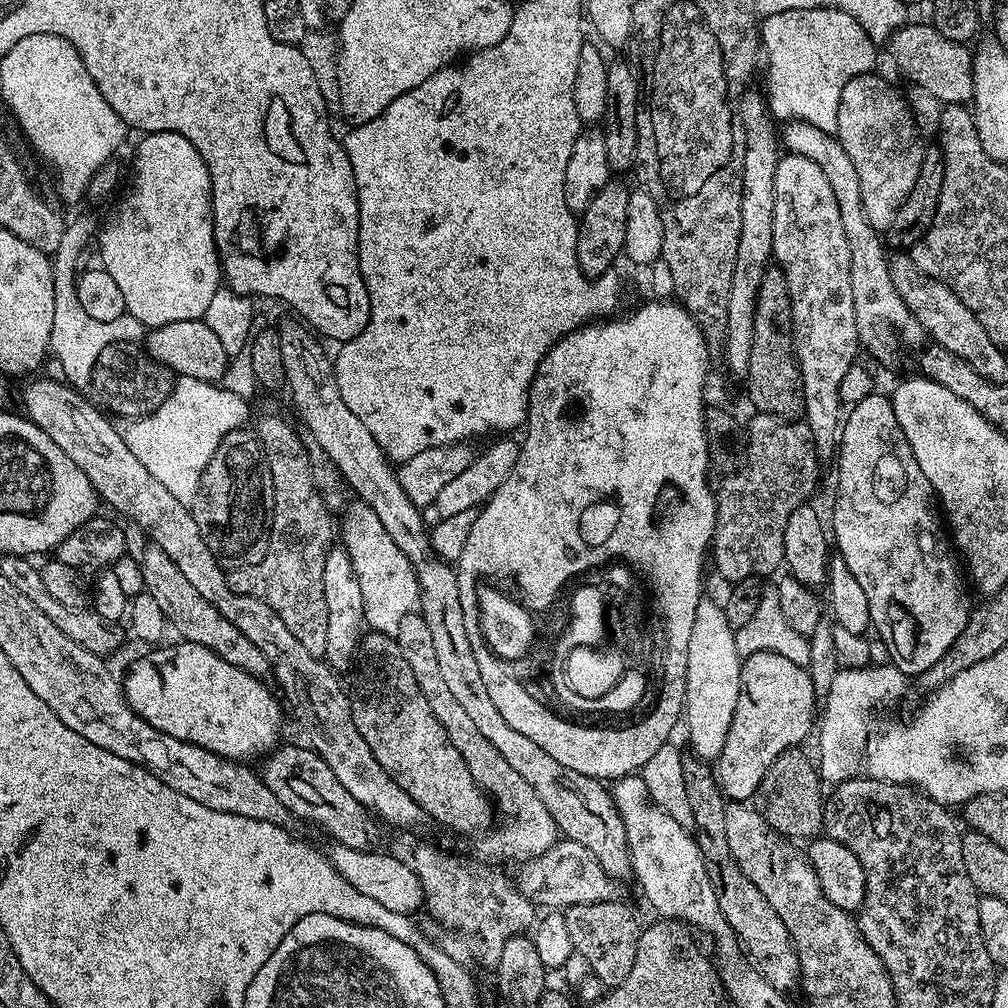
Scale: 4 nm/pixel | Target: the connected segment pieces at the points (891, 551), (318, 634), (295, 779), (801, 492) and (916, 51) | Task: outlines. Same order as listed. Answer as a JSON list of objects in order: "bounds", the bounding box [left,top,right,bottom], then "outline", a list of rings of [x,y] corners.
[{"bounds":[830,394,970,678],"outline":[[[873,394],[867,396],[862,398],[862,402],[851,405],[847,409],[846,419],[843,421],[840,434],[838,455],[834,460],[835,464],[836,501],[832,504],[832,516],[830,516],[830,523],[834,526],[834,534],[836,535],[834,541],[835,551],[845,559],[846,566],[849,567],[850,573],[854,574],[855,581],[862,586],[863,593],[866,594],[866,599],[869,602],[871,627],[874,629],[874,632],[876,630],[877,634],[888,643],[889,650],[897,656],[897,660],[894,661],[895,667],[903,675],[905,672],[906,675],[912,676],[912,678],[919,678],[923,672],[930,670],[930,666],[934,666],[934,662],[938,662],[938,658],[942,658],[942,654],[946,654],[946,650],[950,650],[950,646],[954,646],[954,638],[958,638],[958,634],[962,634],[962,630],[968,625],[970,603],[968,604],[968,596],[964,593],[964,584],[960,581],[962,568],[958,563],[957,557],[954,555],[953,549],[950,547],[950,540],[946,535],[946,528],[942,523],[941,513],[934,503],[932,487],[926,478],[926,474],[922,474],[922,470],[918,466],[918,462],[914,458],[906,438],[902,434],[898,422],[894,418],[892,402],[887,395],[879,396],[879,394]]]},{"bounds":[227,412,334,657],"outline":[[[272,412],[254,425],[256,437],[263,444],[268,458],[274,486],[272,533],[262,562],[231,569],[227,578],[234,594],[264,600],[310,654],[323,657],[326,650],[326,594],[322,594],[322,570],[326,570],[326,554],[333,543],[334,516],[314,486],[310,458],[297,425],[293,424],[286,417]]]},{"bounds":[262,742,377,850],"outline":[[[284,742],[272,748],[262,761],[264,761],[262,775],[266,786],[270,786],[274,798],[278,798],[278,802],[282,802],[282,806],[286,806],[293,817],[298,816],[302,820],[309,820],[310,823],[317,824],[322,831],[329,832],[333,836],[331,839],[335,843],[361,850],[368,850],[373,847],[372,839],[376,836],[377,824],[373,813],[364,808],[362,802],[358,802],[358,798],[354,798],[354,794],[350,794],[350,790],[346,790],[346,786],[342,786],[342,782],[338,782],[334,770],[330,770],[330,766],[326,766],[324,759],[317,752],[313,752],[311,747],[304,745],[303,748],[300,744]]]},{"bounds":[710,412,822,582],"outline":[[[756,412],[753,415],[753,420],[746,424],[746,451],[744,454],[744,463],[741,464],[737,472],[732,473],[731,476],[723,477],[719,482],[718,487],[715,489],[716,493],[716,535],[712,538],[712,546],[710,549],[711,563],[716,563],[716,572],[722,579],[728,580],[727,582],[735,582],[737,580],[754,580],[757,578],[765,578],[771,572],[779,573],[784,561],[783,550],[783,532],[786,530],[787,519],[790,514],[794,513],[796,507],[803,505],[808,495],[816,488],[816,479],[820,476],[820,467],[822,461],[816,455],[816,447],[814,446],[814,438],[810,426],[806,422],[797,422],[794,420],[782,420],[779,416],[771,416],[765,412]]]},{"bounds":[892,22,973,105],"outline":[[[909,22],[892,35],[892,60],[900,67],[900,72],[908,80],[913,80],[924,92],[929,92],[941,105],[967,105],[972,98],[972,58],[973,49],[966,44],[950,42],[942,38],[931,23]]]}]

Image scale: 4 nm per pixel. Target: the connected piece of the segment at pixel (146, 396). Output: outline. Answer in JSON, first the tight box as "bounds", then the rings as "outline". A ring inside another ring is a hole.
{"bounds":[90,342,174,418],"outline":[[[114,342],[106,346],[102,354],[98,354],[98,362],[92,371],[90,388],[91,391],[96,391],[95,399],[109,413],[117,412],[122,416],[121,418],[137,418],[157,410],[171,394],[173,383],[174,373],[166,365],[158,363],[148,355],[139,343]]]}

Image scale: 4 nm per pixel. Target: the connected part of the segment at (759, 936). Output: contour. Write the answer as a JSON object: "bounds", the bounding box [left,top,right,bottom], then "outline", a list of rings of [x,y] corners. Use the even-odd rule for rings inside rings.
{"bounds":[684,758,800,993],"outline":[[[688,758],[684,761],[684,777],[690,814],[694,814],[692,828],[696,845],[702,854],[702,866],[706,868],[706,875],[710,878],[710,886],[714,886],[714,898],[718,898],[718,906],[743,951],[744,948],[748,951],[747,959],[751,967],[761,972],[766,982],[774,986],[774,990],[791,993],[791,988],[800,984],[800,963],[796,948],[792,945],[786,926],[782,926],[782,918],[774,914],[774,906],[766,902],[758,886],[754,886],[754,882],[746,878],[734,855],[730,854],[729,841],[726,839],[726,797],[713,769],[699,759]]]}

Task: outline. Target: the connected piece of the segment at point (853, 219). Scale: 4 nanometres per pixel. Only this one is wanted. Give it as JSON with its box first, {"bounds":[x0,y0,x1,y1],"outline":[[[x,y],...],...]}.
{"bounds":[782,122,926,360],"outline":[[[792,122],[782,132],[782,144],[791,155],[810,158],[810,162],[818,162],[822,166],[822,174],[830,182],[830,190],[834,190],[834,198],[838,198],[838,210],[842,214],[842,222],[846,230],[846,242],[850,246],[850,286],[854,290],[854,314],[860,331],[860,343],[865,349],[876,352],[880,360],[888,360],[896,348],[896,336],[904,344],[923,345],[926,333],[921,324],[912,317],[911,310],[902,302],[898,290],[892,281],[888,269],[889,257],[884,256],[884,244],[879,240],[878,229],[870,226],[866,218],[866,210],[862,206],[862,189],[858,186],[858,170],[854,170],[854,162],[850,154],[840,145],[839,139],[829,133],[816,129],[803,122]]]}

